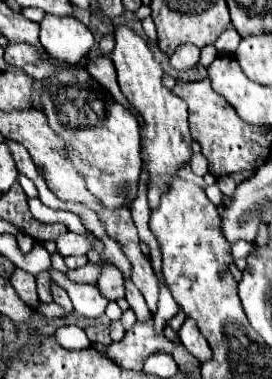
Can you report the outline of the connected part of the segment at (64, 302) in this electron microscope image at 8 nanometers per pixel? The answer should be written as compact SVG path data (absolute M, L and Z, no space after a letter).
M51 282L51 296L53 296L53 302L63 306L67 312L73 312L73 304L71 304L67 292L59 284L55 284L55 282Z

